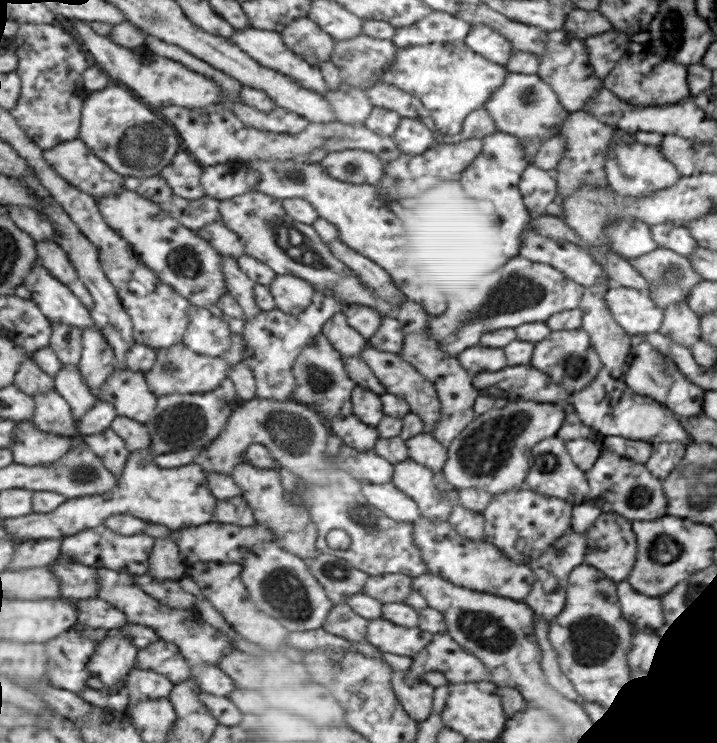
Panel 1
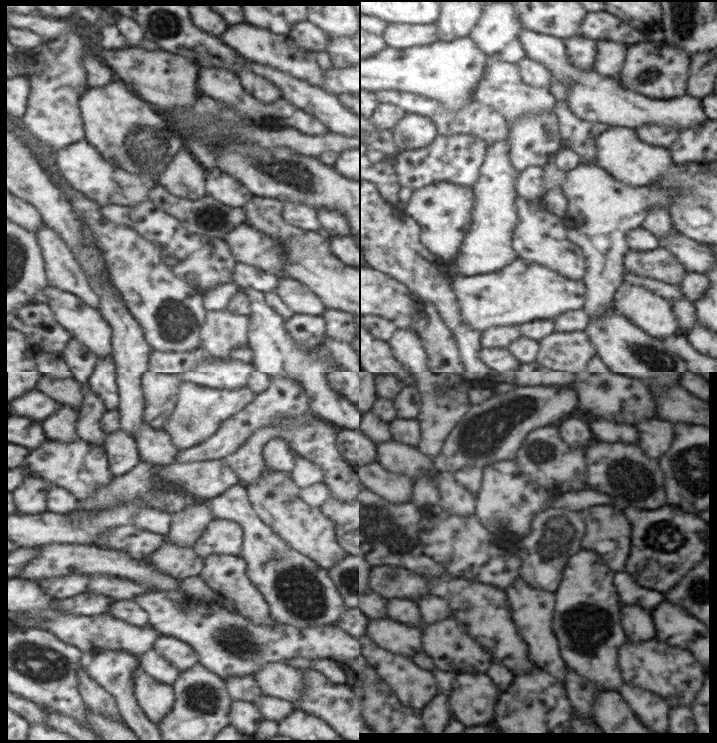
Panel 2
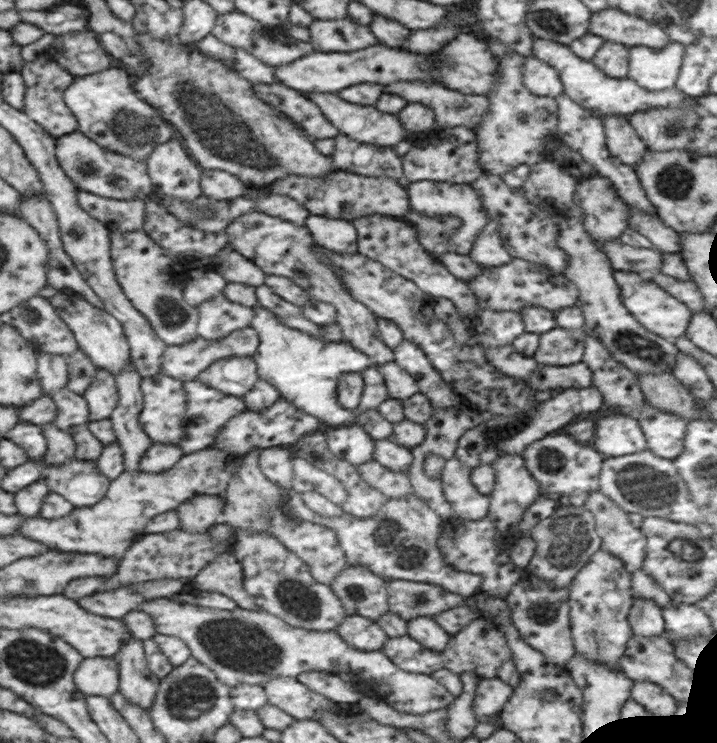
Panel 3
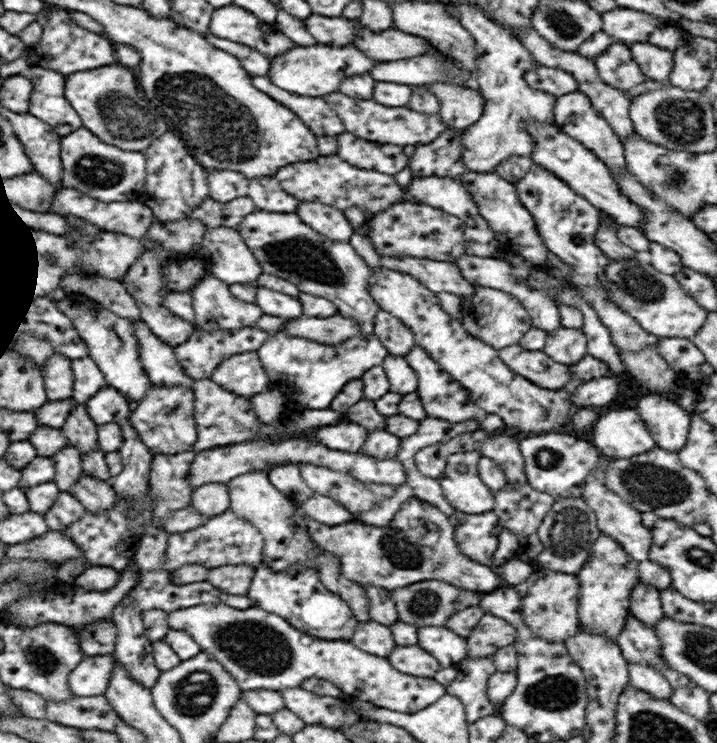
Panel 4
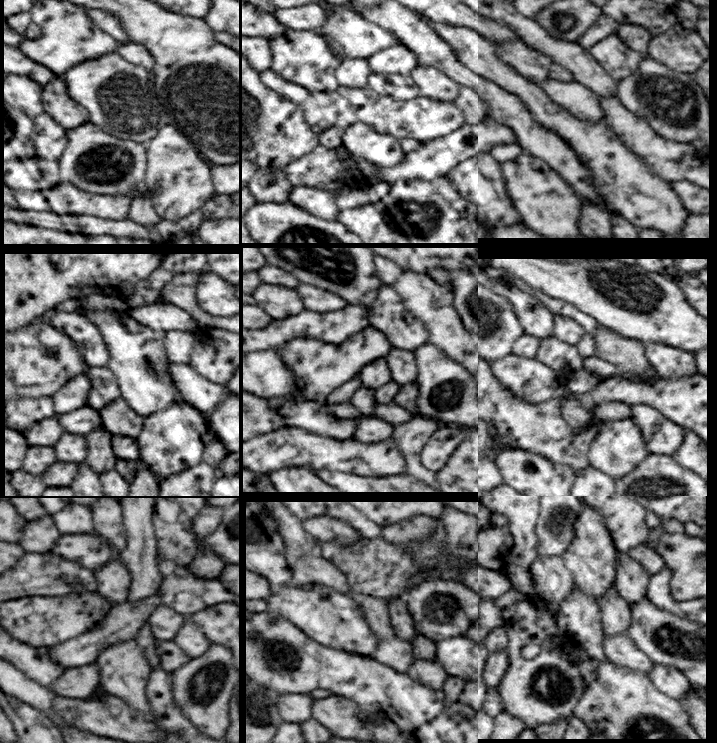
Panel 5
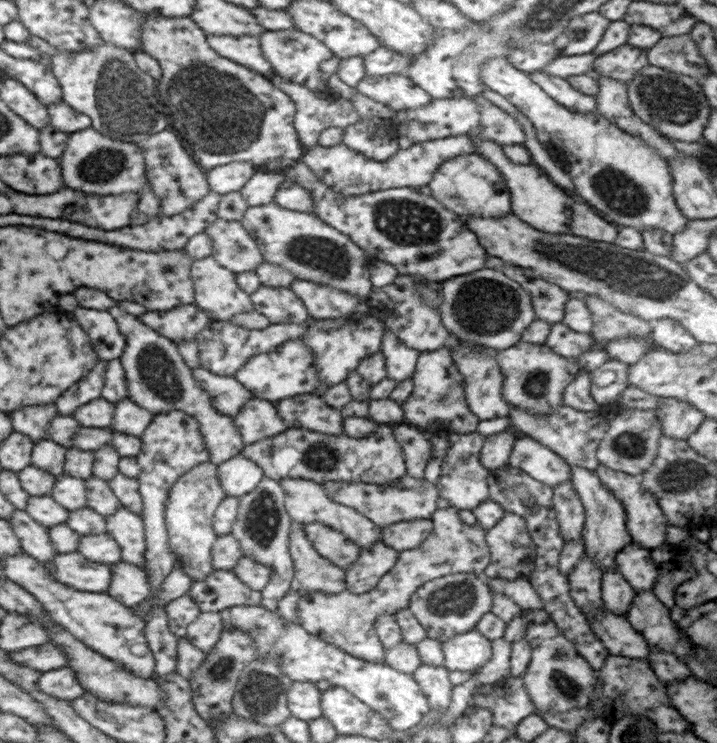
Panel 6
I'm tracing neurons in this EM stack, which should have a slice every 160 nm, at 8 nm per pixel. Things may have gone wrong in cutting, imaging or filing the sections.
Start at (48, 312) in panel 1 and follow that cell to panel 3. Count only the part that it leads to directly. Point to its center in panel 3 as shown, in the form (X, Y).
(99, 335)

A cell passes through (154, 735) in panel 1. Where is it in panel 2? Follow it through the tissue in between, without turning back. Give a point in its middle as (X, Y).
(156, 700)

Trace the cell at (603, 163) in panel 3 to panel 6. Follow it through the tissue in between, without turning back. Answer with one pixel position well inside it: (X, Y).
(558, 89)

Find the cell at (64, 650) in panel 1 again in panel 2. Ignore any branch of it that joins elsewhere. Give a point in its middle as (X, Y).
(94, 696)

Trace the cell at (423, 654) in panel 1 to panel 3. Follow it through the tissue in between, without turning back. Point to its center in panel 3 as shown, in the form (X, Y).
(481, 648)

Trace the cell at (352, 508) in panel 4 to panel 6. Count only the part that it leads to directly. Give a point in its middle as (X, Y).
(407, 499)

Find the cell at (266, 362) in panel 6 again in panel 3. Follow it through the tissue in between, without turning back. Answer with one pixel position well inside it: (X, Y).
(236, 376)

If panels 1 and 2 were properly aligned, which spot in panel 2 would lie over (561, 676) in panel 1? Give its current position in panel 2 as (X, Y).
(552, 666)

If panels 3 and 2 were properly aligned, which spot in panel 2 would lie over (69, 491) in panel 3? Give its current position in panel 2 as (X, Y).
(77, 488)

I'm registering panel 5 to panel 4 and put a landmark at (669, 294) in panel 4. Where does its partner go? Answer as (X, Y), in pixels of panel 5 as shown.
(658, 305)

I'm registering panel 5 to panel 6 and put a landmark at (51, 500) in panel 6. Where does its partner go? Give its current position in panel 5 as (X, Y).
(50, 502)

